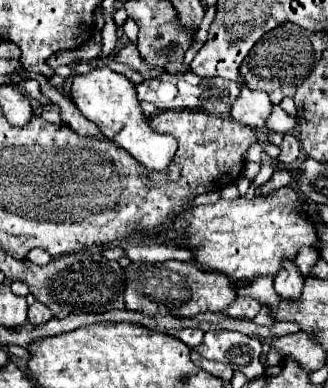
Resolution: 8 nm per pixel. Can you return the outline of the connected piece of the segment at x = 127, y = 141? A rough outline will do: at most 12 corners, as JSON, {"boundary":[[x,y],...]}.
{"boundary":[[103,66],[75,76],[71,100],[149,170],[177,140],[149,126],[133,82]]}

